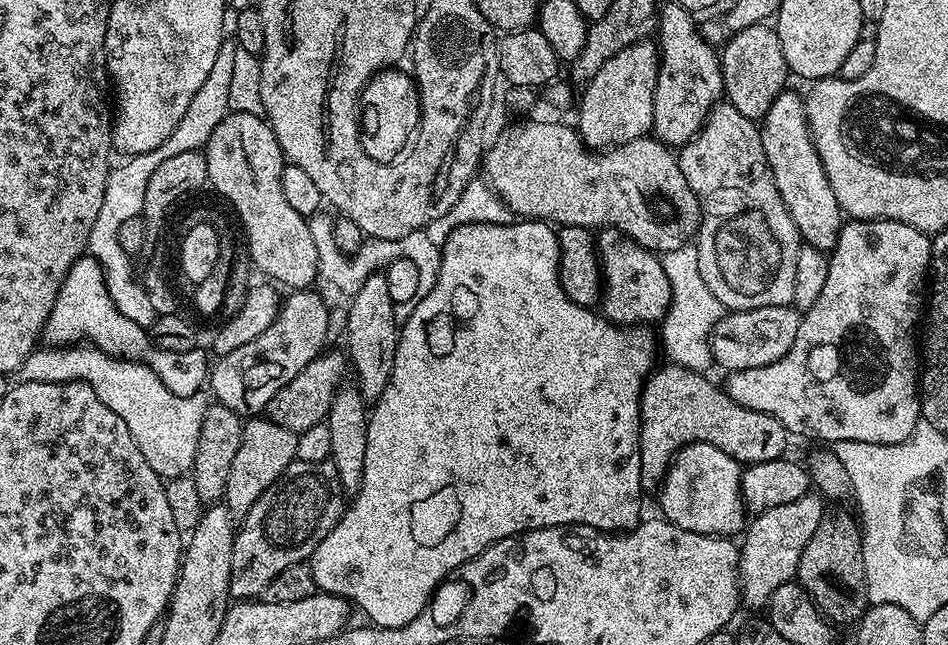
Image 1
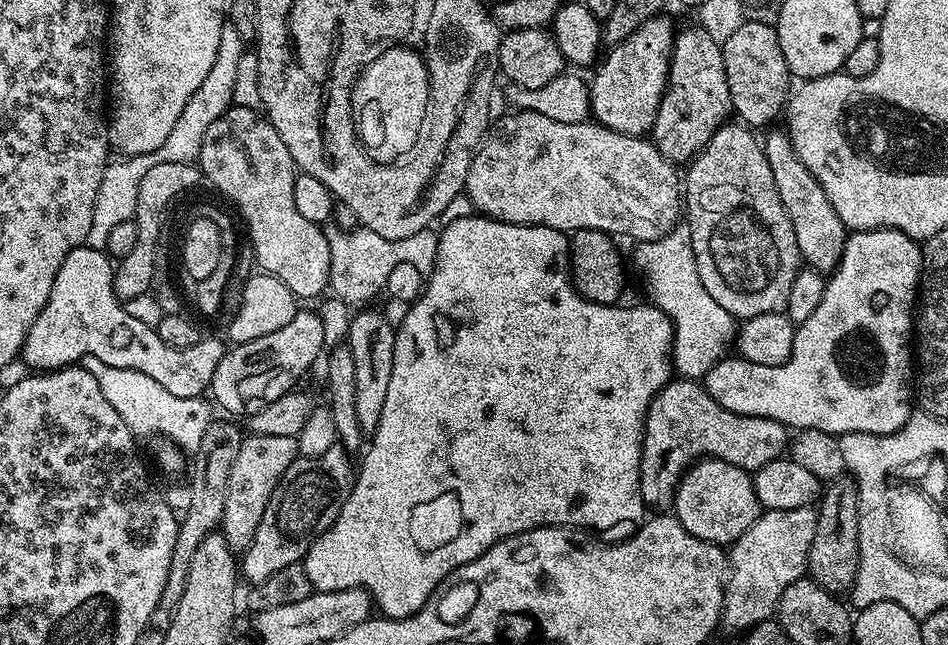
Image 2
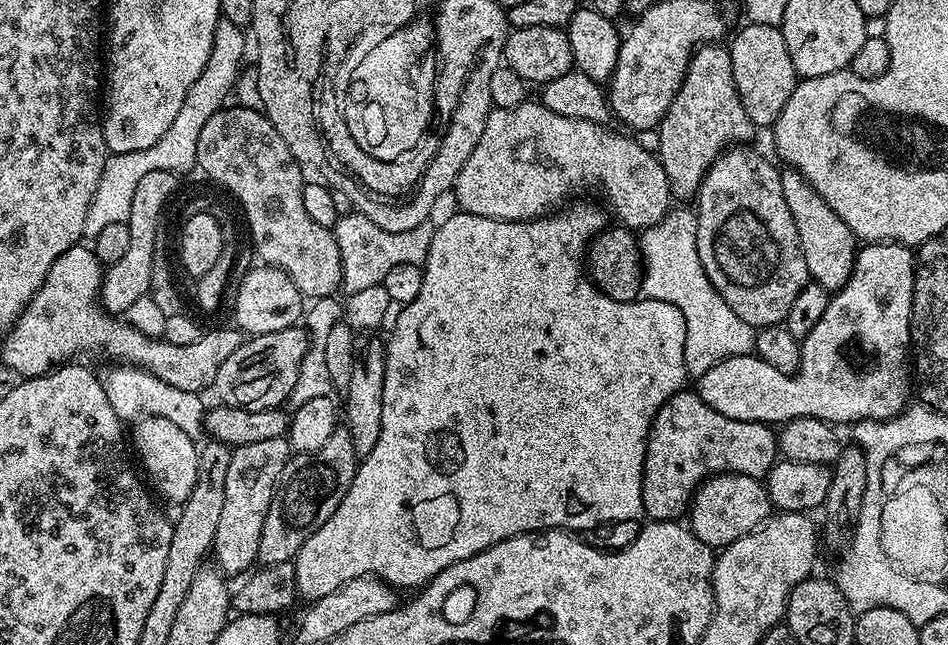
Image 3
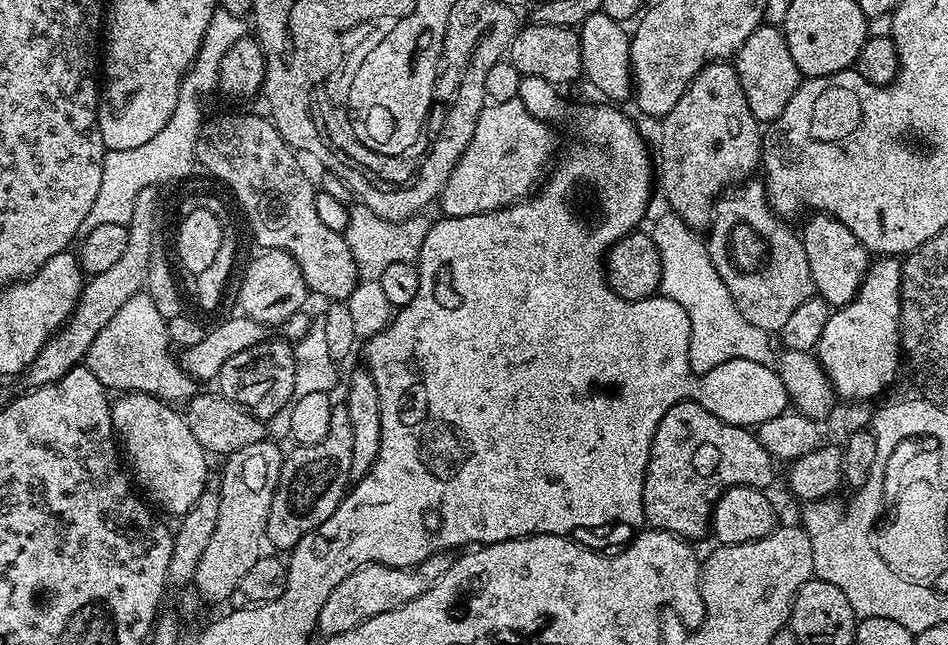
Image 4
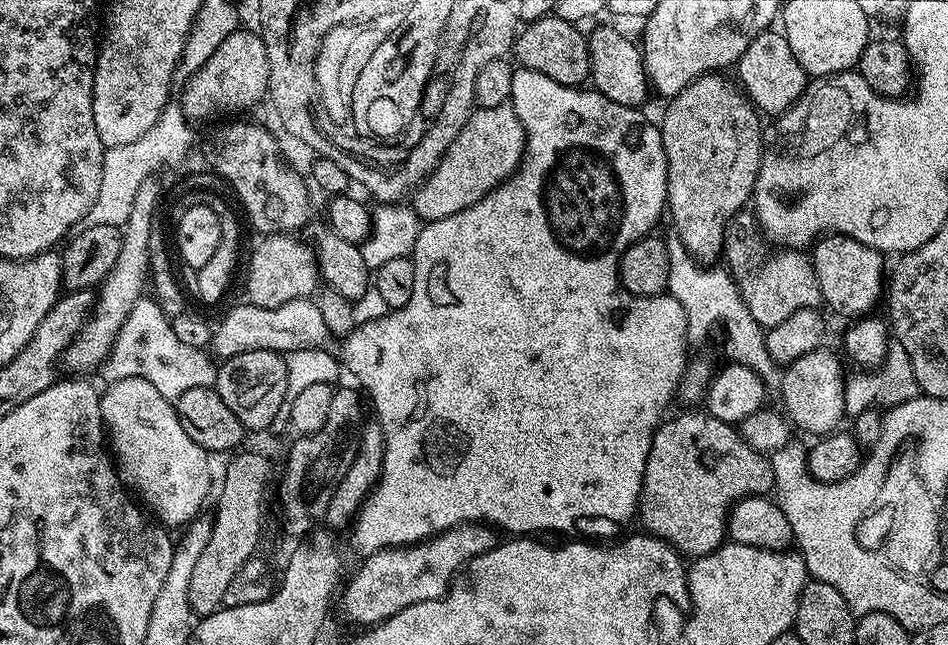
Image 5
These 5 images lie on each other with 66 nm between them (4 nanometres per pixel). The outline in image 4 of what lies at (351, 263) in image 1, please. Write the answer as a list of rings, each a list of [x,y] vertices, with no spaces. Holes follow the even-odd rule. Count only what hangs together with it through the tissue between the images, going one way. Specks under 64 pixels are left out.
[[[355,203],[349,207],[348,224],[345,240],[354,255],[356,269],[361,279],[377,280],[382,271],[392,266],[394,262],[415,263],[420,256],[423,242],[432,225],[425,213],[416,213],[408,219],[390,220],[379,218],[365,204]]]

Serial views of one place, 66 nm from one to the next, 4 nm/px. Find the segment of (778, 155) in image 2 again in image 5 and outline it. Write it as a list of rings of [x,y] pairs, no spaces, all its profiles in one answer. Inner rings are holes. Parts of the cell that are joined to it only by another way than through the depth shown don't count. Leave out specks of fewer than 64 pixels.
[[[824,234],[812,245],[810,259],[818,278],[818,290],[822,290],[822,301],[838,315],[863,318],[875,309],[872,307],[879,300],[881,303],[886,292],[886,268],[884,272],[885,257],[878,250],[849,236]]]

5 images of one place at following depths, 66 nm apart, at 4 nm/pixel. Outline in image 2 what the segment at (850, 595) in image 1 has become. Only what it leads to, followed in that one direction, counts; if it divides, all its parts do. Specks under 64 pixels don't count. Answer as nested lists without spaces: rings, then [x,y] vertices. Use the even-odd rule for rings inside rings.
[[[851,475],[831,481],[823,489],[816,508],[814,542],[810,542],[807,575],[826,591],[844,594],[851,589],[860,561],[860,491]]]

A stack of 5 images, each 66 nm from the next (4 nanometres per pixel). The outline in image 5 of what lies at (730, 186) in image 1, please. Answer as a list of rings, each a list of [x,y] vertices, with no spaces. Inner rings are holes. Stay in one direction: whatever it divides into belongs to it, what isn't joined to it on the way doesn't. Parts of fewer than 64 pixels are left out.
[[[748,210],[739,212],[728,226],[727,267],[754,322],[758,322],[761,328],[767,330],[778,326],[778,322],[790,318],[790,314],[795,314],[798,310],[820,308],[822,290],[818,290],[818,278],[811,259],[800,250],[776,250],[760,269],[752,268],[748,255],[758,251],[763,244],[766,244],[766,240],[756,223],[755,215]]]

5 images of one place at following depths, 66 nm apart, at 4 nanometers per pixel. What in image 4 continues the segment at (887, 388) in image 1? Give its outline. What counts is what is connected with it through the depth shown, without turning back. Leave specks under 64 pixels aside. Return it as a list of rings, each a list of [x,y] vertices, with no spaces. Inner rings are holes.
[[[876,258],[869,263],[868,272],[864,276],[862,286],[858,290],[858,294],[850,301],[849,304],[843,304],[842,307],[833,311],[832,317],[826,322],[826,326],[822,330],[822,334],[818,338],[814,355],[824,368],[828,380],[832,383],[832,391],[837,397],[843,398],[845,401],[875,401],[875,396],[880,396],[892,383],[896,380],[896,371],[899,370],[900,364],[902,368],[902,349],[900,346],[900,266],[901,261],[896,258]],[[734,358],[713,363],[699,375],[687,381],[686,388],[691,399],[702,406],[702,410],[710,410],[714,418],[730,422],[730,426],[751,429],[766,422],[766,418],[778,418],[778,414],[789,411],[788,391],[786,386],[782,386],[782,378],[775,367],[767,368],[758,366],[758,362],[746,362],[746,358]]]

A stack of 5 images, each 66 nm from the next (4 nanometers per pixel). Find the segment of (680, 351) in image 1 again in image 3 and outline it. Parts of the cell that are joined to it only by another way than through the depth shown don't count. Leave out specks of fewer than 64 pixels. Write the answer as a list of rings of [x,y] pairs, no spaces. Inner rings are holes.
[[[670,207],[656,225],[641,231],[638,239],[640,255],[644,257],[643,295],[649,300],[678,306],[678,310],[682,310],[682,318],[686,318],[684,370],[689,377],[700,375],[700,360],[715,362],[755,353],[757,329],[742,322],[742,318],[726,306],[722,294],[714,290],[710,278],[706,278],[706,270],[702,270],[702,258],[698,258],[696,241],[696,214],[691,207]]]

